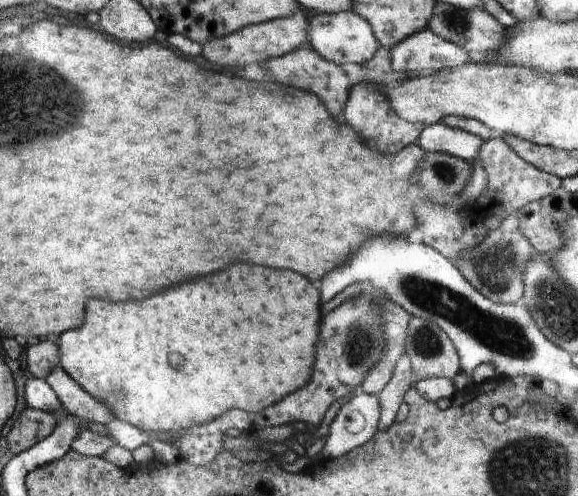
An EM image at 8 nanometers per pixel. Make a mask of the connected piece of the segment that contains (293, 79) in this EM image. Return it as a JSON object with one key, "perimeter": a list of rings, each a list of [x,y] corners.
{"perimeter":[[[310,45],[296,48],[287,55],[275,57],[261,65],[270,75],[274,75],[276,81],[284,83],[284,85],[292,85],[292,87],[300,87],[304,91],[316,94],[324,105],[328,105],[328,111],[332,115],[338,115],[343,111],[348,97],[350,97],[349,77],[342,71],[339,65],[329,62],[320,54],[317,54]]]}

